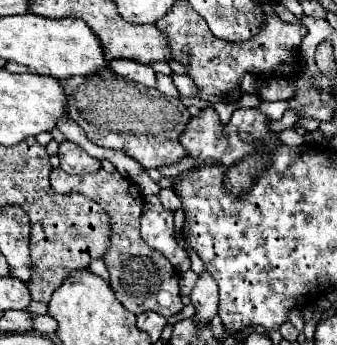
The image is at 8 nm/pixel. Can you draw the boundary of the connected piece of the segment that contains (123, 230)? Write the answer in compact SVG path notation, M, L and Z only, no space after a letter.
M61 168L51 170L51 188L59 194L67 192L81 192L87 198L99 202L103 210L109 212L111 216L111 246L107 254L103 256L107 270L111 274L111 288L119 302L133 314L143 314L143 312L159 312L165 318L171 318L173 314L183 310L181 294L179 294L179 274L177 270L169 264L165 256L161 256L157 250L149 248L141 234L139 234L139 218L143 210L143 196L135 182L129 178L123 178L119 172L107 172L99 170L95 174L81 174L81 176L71 176L63 172Z

